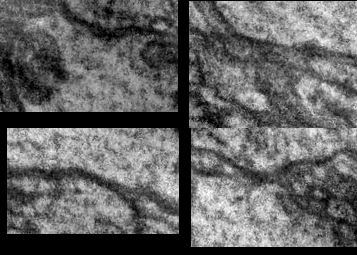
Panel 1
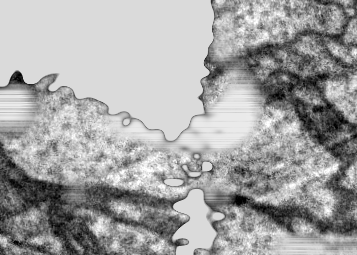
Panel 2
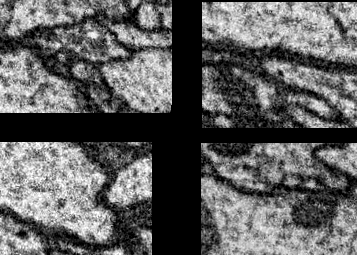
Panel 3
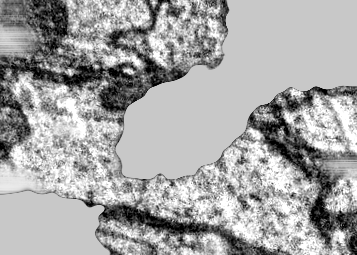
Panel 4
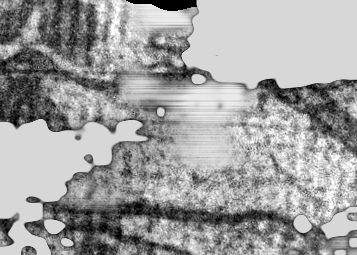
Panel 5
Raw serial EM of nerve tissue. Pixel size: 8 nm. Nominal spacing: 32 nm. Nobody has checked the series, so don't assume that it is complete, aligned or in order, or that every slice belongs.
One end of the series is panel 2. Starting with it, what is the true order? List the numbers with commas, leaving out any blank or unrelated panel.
2, 1, 3, 5, 4

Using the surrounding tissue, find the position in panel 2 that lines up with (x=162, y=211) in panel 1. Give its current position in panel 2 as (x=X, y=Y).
(x=319, y=232)

